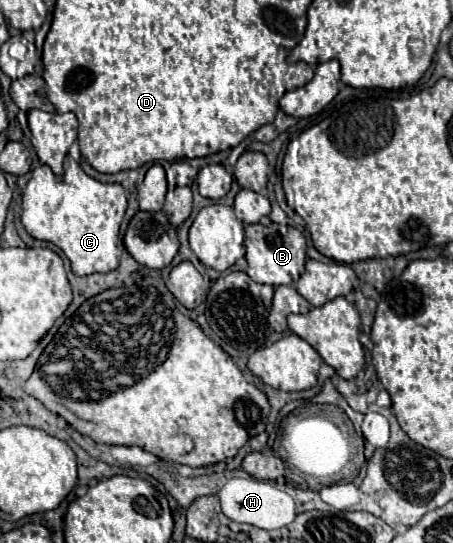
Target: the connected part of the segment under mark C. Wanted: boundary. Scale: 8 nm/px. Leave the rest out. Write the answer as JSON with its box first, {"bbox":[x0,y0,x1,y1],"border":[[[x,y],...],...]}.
{"bbox":[21,158,127,276],"border":[[[69,158],[61,178],[57,178],[49,166],[37,166],[27,182],[21,206],[25,230],[33,238],[61,248],[69,258],[75,276],[109,272],[119,266],[119,226],[127,210],[127,192],[121,184],[97,182]]]}

